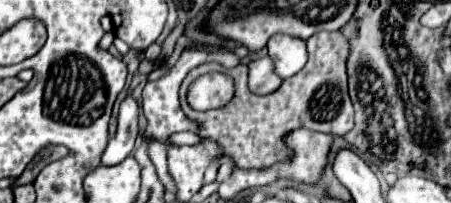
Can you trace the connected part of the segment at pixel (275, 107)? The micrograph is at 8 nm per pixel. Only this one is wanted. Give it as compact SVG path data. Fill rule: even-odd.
M320 31L308 39L308 63L296 75L284 79L280 89L270 95L256 95L248 89L248 63L234 69L225 69L218 63L205 63L193 70L183 80L179 89L180 107L188 119L198 123L200 139L214 141L222 153L236 161L240 169L268 169L278 161L290 161L294 157L292 149L286 145L284 137L292 129L316 129L330 135L346 135L354 127L354 109L348 95L348 75L346 59L350 55L350 41L340 33ZM206 73L230 73L236 81L236 97L222 109L214 111L194 111L186 105L190 83Z

